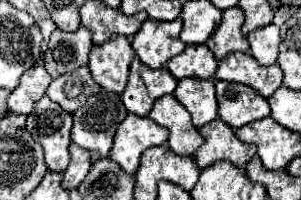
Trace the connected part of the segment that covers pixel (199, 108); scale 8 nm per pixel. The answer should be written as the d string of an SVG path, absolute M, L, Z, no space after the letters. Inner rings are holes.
M181 79L173 95L191 113L195 127L201 127L217 117L213 79Z

